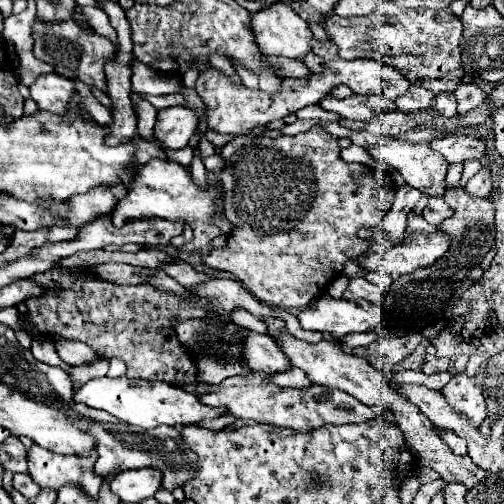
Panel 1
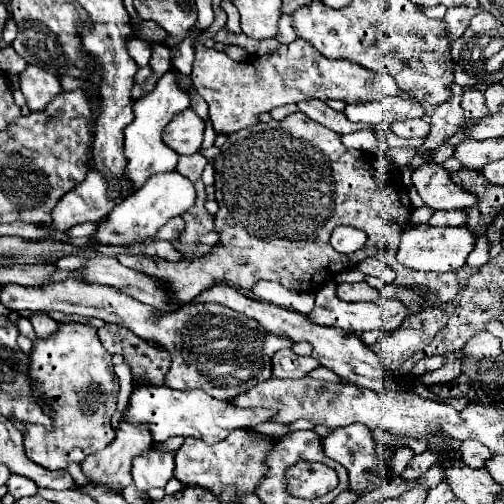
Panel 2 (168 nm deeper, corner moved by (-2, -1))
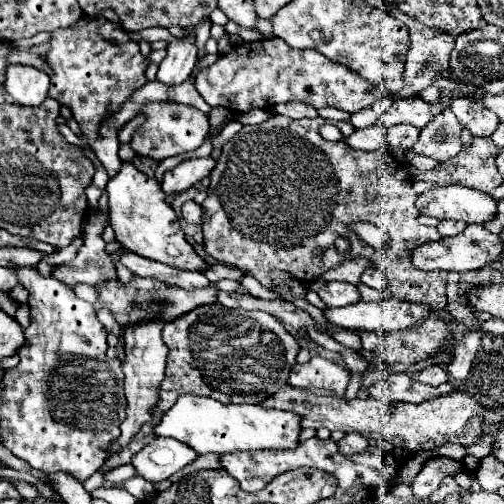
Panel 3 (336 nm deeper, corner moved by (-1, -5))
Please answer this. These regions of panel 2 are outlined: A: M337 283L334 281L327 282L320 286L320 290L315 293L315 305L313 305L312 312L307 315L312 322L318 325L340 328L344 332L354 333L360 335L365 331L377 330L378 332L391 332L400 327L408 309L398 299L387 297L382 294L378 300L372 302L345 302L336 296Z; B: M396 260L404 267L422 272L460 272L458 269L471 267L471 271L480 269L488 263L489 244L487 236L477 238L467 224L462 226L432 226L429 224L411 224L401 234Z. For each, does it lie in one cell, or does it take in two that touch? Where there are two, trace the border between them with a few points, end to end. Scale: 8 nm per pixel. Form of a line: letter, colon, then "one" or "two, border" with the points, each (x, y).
A: one
B: two, border (477, 238), (473, 249), (466, 257), (464, 263), (466, 266)

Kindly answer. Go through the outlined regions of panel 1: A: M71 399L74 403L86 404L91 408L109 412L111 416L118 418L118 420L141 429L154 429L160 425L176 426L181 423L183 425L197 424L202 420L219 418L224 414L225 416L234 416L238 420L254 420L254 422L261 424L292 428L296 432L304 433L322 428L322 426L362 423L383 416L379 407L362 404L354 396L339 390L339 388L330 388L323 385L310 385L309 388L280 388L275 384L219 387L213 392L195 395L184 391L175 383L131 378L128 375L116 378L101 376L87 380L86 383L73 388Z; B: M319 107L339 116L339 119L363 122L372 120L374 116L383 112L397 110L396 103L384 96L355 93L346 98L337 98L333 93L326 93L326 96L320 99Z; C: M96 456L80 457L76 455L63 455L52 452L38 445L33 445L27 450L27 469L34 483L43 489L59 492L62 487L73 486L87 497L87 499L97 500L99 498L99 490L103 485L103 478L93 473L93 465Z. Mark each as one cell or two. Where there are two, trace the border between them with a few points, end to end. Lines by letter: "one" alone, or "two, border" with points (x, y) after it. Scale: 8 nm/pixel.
A: two, border (197, 395), (197, 400), (200, 403), (211, 407), (220, 407), (224, 413)
B: one
C: one

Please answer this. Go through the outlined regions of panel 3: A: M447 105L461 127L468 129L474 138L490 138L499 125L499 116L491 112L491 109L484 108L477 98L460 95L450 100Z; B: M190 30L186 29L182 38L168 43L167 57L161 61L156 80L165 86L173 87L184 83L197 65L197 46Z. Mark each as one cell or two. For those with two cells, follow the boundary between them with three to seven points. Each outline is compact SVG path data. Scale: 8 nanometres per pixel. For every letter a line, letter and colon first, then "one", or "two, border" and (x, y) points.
A: one
B: one

